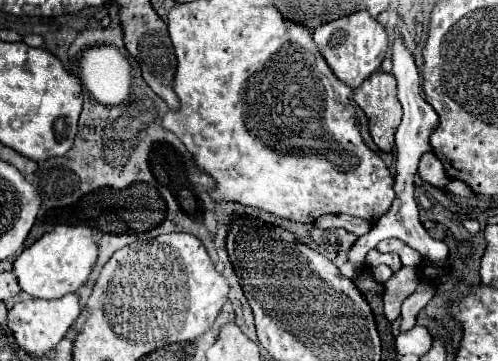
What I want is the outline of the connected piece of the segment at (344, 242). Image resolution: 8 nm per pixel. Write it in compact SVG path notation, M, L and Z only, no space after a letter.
M313 228L311 230L311 240L315 244L321 244L323 250L337 254L337 252L347 252L353 246L353 242L357 240L357 236L343 230L343 228L335 228L335 230Z

